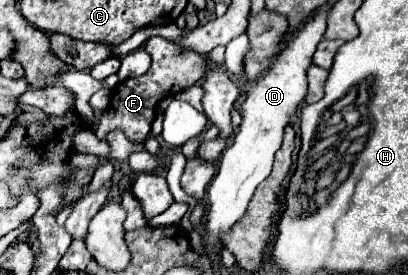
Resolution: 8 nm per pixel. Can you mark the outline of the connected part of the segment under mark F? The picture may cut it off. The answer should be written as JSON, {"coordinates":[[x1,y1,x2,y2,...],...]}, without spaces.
{"coordinates":[[151,36,145,42,143,48,153,58,151,68,141,78,125,80,113,90,111,106,109,106,107,112,103,112,103,116,99,120,99,126,97,126,97,132,95,132,99,140,107,140,109,132,121,130,131,142,143,142,147,138,147,134,151,132,151,122,155,118,157,102,167,98,167,96,177,94,179,90,185,90,185,88,193,86,195,82,199,82,205,76,205,70,207,70,205,60,193,50,189,52,189,50,179,48,177,42,169,42,161,36]]}

